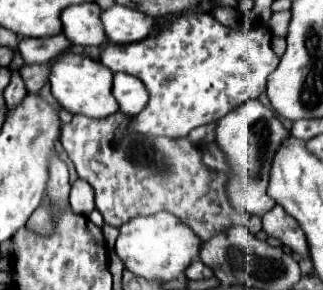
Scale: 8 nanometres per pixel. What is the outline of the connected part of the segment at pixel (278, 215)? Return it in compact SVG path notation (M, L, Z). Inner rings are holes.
M273 206L269 212L265 212L265 218L261 216L261 220L267 236L281 240L283 246L291 248L293 252L307 254L307 240L303 230L299 228L297 220L289 216L281 206Z

